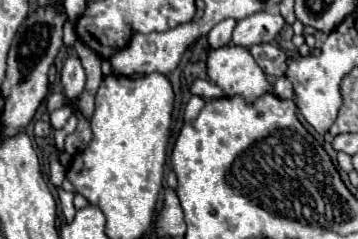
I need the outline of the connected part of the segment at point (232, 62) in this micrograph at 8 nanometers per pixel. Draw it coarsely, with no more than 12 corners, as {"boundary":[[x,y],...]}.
{"boundary":[[206,47],[206,73],[246,101],[272,91],[246,47]]}

